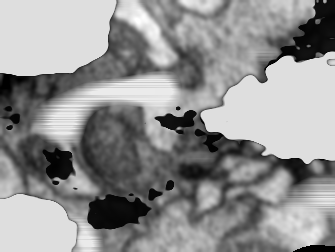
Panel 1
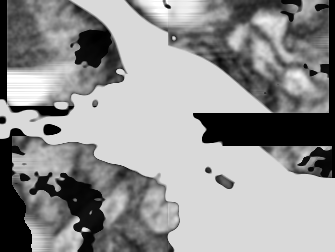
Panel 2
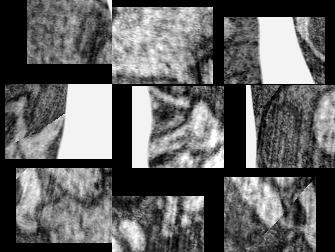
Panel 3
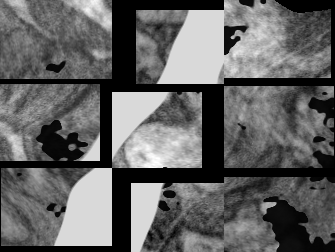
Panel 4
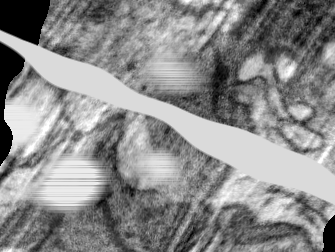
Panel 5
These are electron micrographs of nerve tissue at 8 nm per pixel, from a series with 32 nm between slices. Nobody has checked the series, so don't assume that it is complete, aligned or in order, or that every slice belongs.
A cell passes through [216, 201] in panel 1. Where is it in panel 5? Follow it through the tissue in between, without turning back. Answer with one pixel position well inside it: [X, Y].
[304, 139]

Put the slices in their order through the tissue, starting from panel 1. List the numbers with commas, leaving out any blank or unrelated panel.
1, 2, 3, 4, 5

